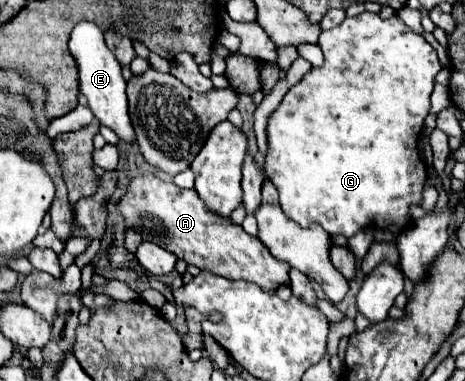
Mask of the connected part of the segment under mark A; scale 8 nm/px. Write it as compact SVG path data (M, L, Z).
M152 175L136 177L130 181L128 193L120 199L118 211L124 215L130 229L142 233L144 241L152 241L172 251L188 265L194 265L202 271L212 271L226 279L244 279L256 283L266 293L276 293L278 287L290 285L288 273L292 267L272 259L258 237L248 235L230 219L222 219L220 215L208 211L194 189L178 189L174 183L166 183Z

